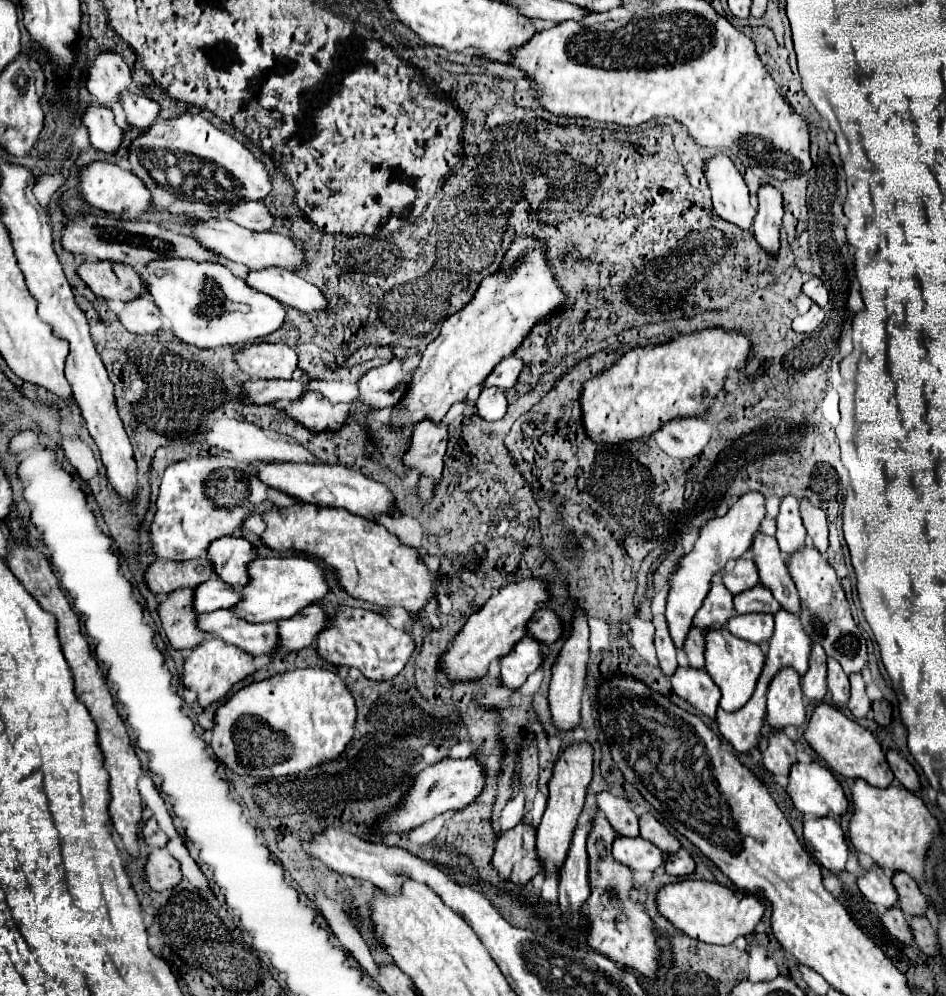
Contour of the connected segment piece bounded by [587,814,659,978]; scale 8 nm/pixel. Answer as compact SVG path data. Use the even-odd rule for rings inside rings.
M595 814L591 822L591 832L587 838L589 852L589 880L591 880L591 896L587 900L587 918L589 918L589 946L609 956L613 962L621 966L635 968L643 976L655 978L659 950L653 936L653 922L643 912L643 906L629 900L629 888L633 886L631 870L611 856L611 842L617 832L603 818L603 814Z

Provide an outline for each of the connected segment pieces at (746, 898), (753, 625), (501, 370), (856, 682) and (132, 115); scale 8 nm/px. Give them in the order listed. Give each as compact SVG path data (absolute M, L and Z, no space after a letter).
M683 880L667 884L657 892L655 904L659 914L665 916L677 930L705 944L731 944L737 936L751 934L765 912L765 906L757 896L705 880Z
M753 612L753 614L745 614L745 616L733 616L727 622L727 628L747 640L747 642L767 642L771 638L771 630L773 630L773 614L763 614L763 612Z
M509 356L509 358L505 358L503 362L499 362L495 366L495 370L487 376L483 386L487 386L487 388L497 386L497 388L509 390L517 382L517 376L519 376L521 370L523 370L523 362L515 356Z
M849 674L851 680L851 698L849 698L849 710L855 718L865 718L867 710L871 708L871 700L865 694L865 682L861 674Z
M123 92L119 98L119 106L123 108L127 122L137 128L147 128L159 114L159 104L145 96L137 96L133 92Z

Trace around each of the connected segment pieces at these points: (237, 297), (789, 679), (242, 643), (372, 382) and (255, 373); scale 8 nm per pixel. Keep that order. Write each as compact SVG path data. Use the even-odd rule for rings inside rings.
M157 258L145 266L141 278L155 306L167 320L171 320L175 338L201 350L245 344L275 332L285 320L285 308L279 300L249 288L243 278L233 276L221 262L199 264L181 258ZM207 284L213 286L217 294L207 296ZM203 306L221 306L223 312L203 312Z
M783 668L775 674L767 694L767 720L775 728L783 728L787 724L801 726L805 722L799 672Z
M213 610L197 616L199 630L223 640L225 644L239 646L251 656L271 656L277 650L277 624L251 624L235 618L231 610Z
M391 360L385 366L371 368L357 382L359 400L369 408L391 408L401 400L409 378L411 372L403 372L401 360Z
M253 344L237 354L239 368L251 378L289 380L297 368L297 354L287 344Z

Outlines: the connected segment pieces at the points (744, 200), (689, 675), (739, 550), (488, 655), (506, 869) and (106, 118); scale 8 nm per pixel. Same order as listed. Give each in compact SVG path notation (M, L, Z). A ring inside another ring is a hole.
M723 152L713 154L703 164L703 174L709 182L715 212L731 224L751 228L755 208L749 202L747 184L743 182L741 172L735 168L731 158Z
M679 666L677 672L671 676L671 684L677 696L681 696L705 716L715 720L715 710L719 706L721 692L705 668Z
M747 492L739 496L739 500L727 510L725 516L711 518L701 528L693 550L681 558L679 568L669 578L669 596L667 596L667 610L665 610L671 638L679 650L683 648L683 636L687 636L695 612L699 610L703 598L707 596L707 590L711 588L713 574L719 572L727 564L727 560L739 558L751 546L763 516L765 516L765 506L763 506L763 496L759 492Z
M523 580L517 584L503 586L495 596L491 596L485 602L485 606L481 610L473 612L467 618L465 626L453 638L451 646L443 652L443 656L439 660L439 672L445 674L445 678L451 682L481 680L487 674L489 664L497 658L503 658L507 652L511 652L511 648L525 634L545 646L555 642L561 634L561 622L555 616L555 612L551 612L549 608L539 608L539 604L545 602L547 598L549 596L547 596L545 584L541 580ZM533 612L535 612L535 616L533 616ZM531 616L533 616L533 620L531 620Z
M517 824L515 828L503 832L495 842L491 864L503 880L527 884L541 870L541 862L535 854L533 828Z
M91 102L83 112L81 122L89 130L89 140L93 148L103 152L117 152L117 148L121 146L123 130L115 124L113 112L107 106Z

